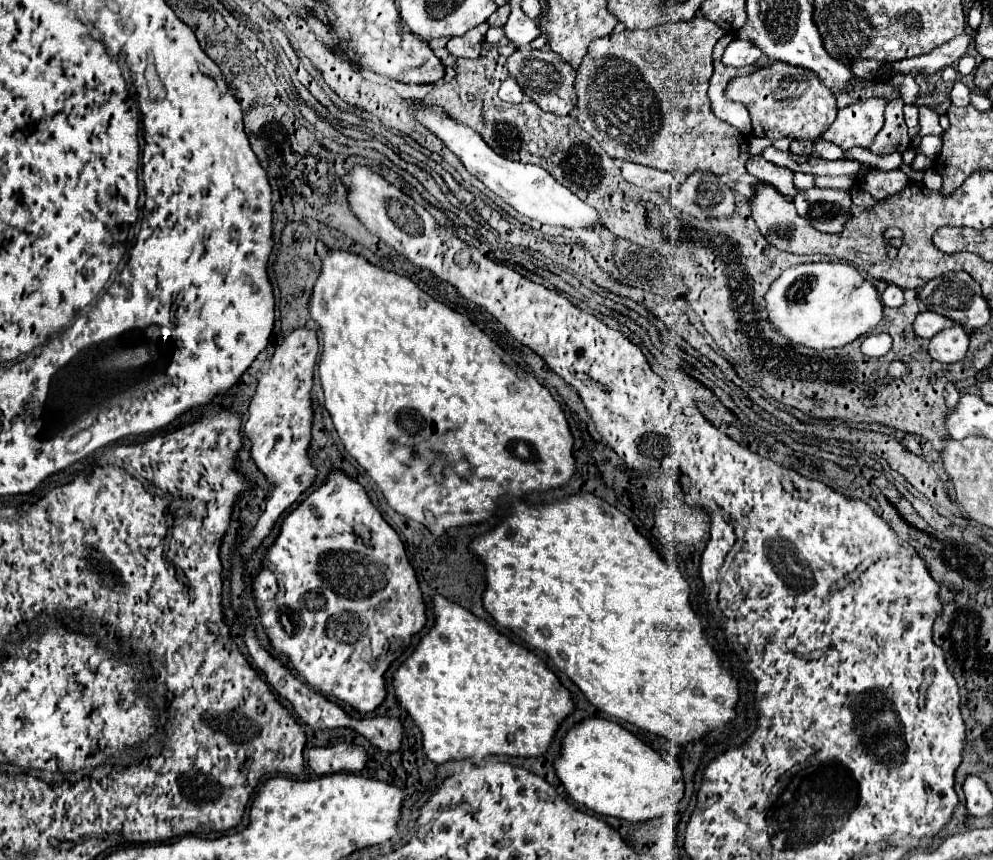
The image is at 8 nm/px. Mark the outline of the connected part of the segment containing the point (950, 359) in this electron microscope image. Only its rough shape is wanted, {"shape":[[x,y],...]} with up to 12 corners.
{"shape":[[960,325],[930,339],[940,363],[964,359],[970,339]]}

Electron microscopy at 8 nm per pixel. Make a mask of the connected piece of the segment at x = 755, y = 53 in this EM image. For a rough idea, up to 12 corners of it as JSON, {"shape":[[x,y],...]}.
{"shape":[[732,39],[722,55],[730,67],[752,65],[762,53],[754,43]]}

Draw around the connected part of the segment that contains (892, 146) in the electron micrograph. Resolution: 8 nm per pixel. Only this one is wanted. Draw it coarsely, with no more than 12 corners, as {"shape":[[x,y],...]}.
{"shape":[[892,99],[886,123],[874,137],[876,155],[904,153],[910,135],[902,113],[904,101]]}

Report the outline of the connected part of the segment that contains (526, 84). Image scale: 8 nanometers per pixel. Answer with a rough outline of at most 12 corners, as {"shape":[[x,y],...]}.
{"shape":[[518,49],[508,71],[544,111],[576,107],[576,71],[550,49]]}

